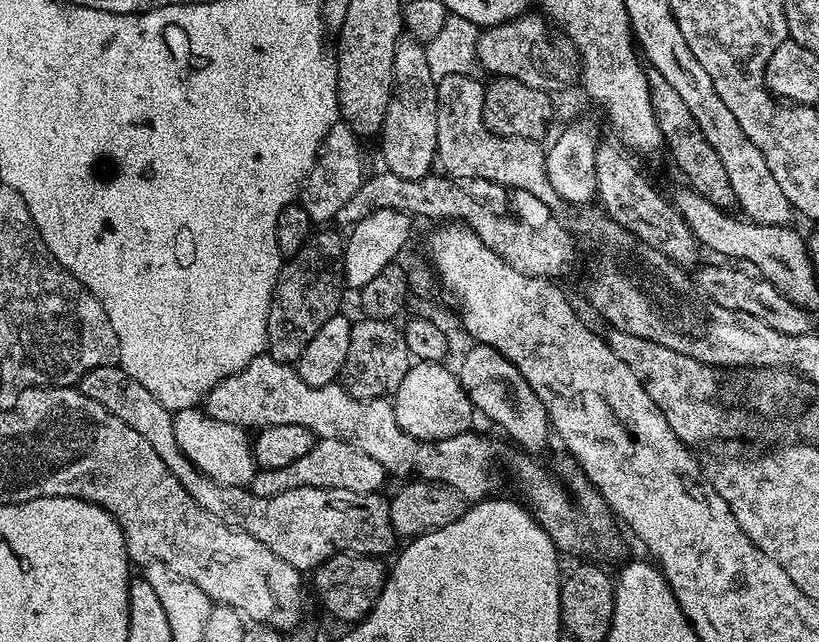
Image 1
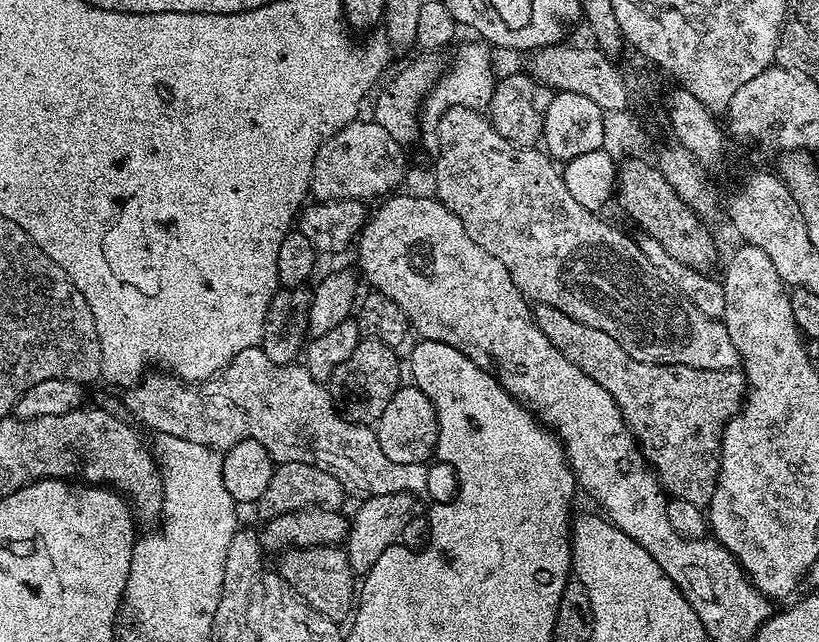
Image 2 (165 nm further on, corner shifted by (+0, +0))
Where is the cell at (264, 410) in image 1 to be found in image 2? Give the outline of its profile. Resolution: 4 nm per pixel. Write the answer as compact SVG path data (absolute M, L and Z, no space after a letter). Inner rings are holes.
M260 346L242 350L216 376L199 382L185 382L179 376L152 370L127 389L124 404L153 433L174 434L174 438L186 438L186 442L198 442L198 446L210 446L227 450L244 439L256 439L268 451L276 464L306 462L325 468L337 476L345 489L364 492L365 497L378 494L411 492L421 494L428 488L428 472L423 463L399 464L390 462L378 446L375 427L367 424L352 424L340 417L332 404L332 396L321 381L310 378L308 369L299 363L275 365L266 358Z

